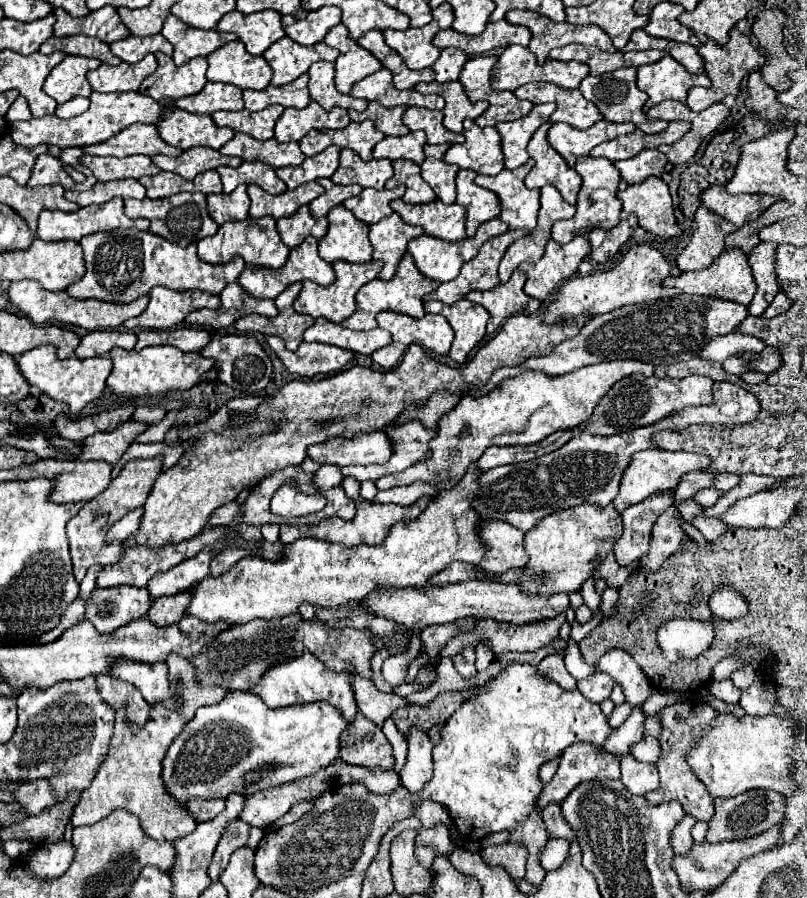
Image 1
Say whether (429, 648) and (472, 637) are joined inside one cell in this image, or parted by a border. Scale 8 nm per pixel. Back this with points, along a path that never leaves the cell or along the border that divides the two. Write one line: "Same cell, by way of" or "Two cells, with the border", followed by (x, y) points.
Two cells, with the border (440, 658), (441, 650), (448, 644), (448, 641), (450, 639), (453, 639), (456, 635), (460, 635), (461, 632), (472, 631), (474, 627)

